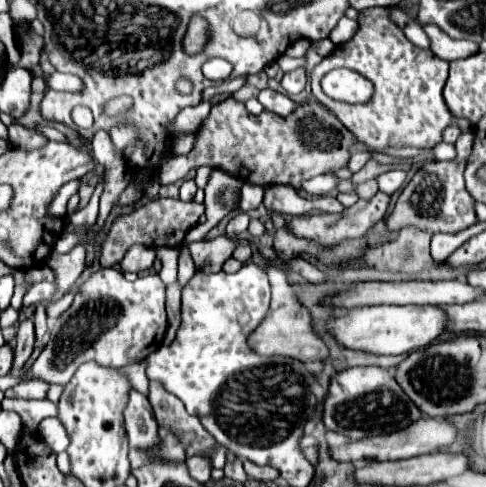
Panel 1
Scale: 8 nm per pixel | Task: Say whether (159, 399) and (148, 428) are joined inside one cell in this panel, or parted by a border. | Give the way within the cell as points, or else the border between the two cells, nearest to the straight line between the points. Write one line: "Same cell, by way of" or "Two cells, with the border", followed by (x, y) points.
Two cells, with the border (130, 449), (134, 448), (141, 452), (150, 452), (151, 450), (156, 450), (162, 444), (159, 425), (148, 396)

